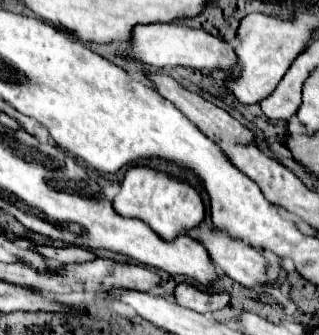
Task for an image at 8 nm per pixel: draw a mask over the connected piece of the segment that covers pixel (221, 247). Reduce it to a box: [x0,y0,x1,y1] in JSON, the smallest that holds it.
[196,226,270,288]

